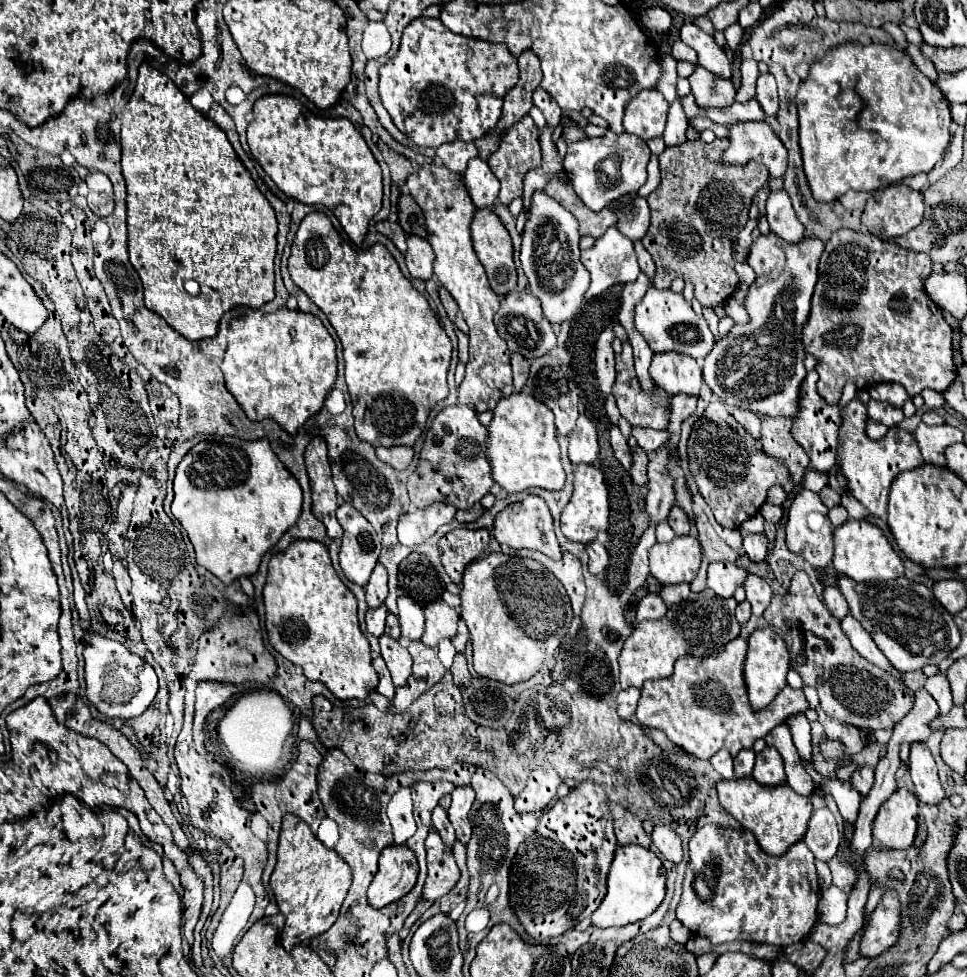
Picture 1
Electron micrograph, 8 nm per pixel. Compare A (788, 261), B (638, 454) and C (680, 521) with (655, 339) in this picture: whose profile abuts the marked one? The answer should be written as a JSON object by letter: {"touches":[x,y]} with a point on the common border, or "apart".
{"A":{"touches":[711,348]},"B":"apart","C":"apart"}

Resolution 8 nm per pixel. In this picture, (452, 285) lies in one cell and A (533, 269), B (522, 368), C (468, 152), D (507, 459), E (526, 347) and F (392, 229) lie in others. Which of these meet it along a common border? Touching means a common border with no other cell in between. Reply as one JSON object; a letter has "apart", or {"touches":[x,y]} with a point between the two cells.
{"A":"apart","B":{"touches":[509,361]},"C":{"touches":[448,168]},"D":{"touches":[498,400]},"E":{"touches":[496,328]},"F":{"touches":[406,244]}}

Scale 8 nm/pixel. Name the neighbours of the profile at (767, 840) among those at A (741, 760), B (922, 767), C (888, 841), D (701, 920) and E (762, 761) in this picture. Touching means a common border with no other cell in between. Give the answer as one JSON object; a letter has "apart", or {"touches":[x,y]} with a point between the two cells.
{"A":{"touches":[743,777]},"B":"apart","C":"apart","D":{"touches":[762,848]},"E":{"touches":[765,784]}}

